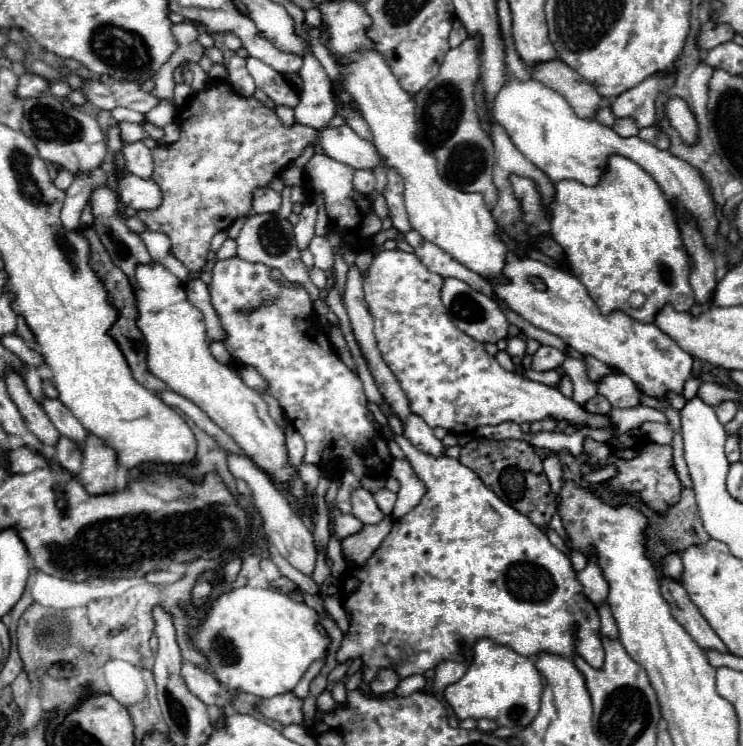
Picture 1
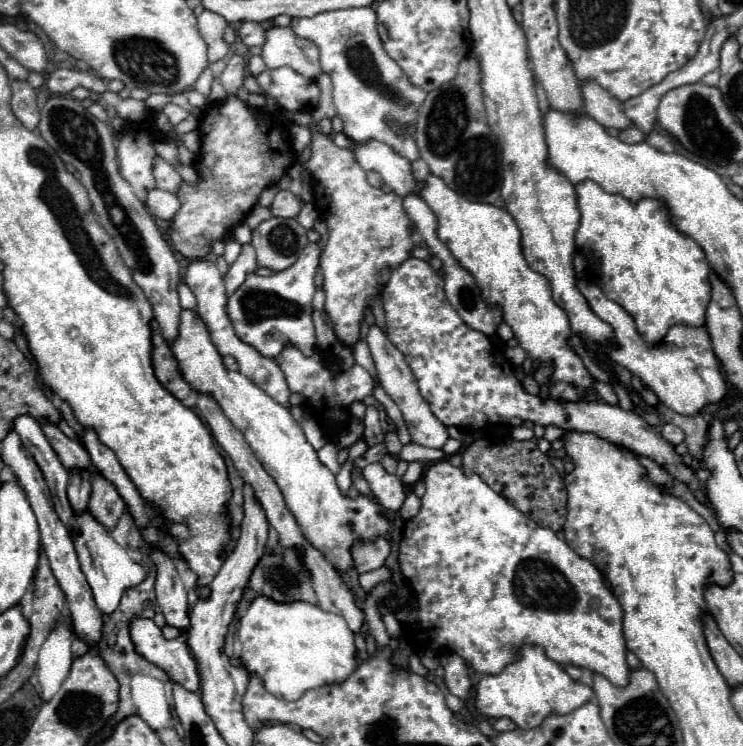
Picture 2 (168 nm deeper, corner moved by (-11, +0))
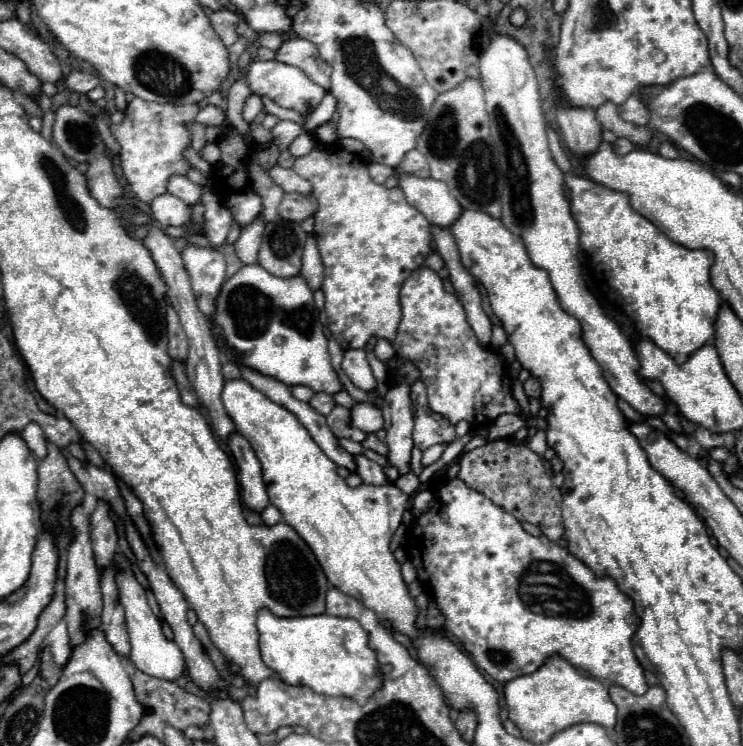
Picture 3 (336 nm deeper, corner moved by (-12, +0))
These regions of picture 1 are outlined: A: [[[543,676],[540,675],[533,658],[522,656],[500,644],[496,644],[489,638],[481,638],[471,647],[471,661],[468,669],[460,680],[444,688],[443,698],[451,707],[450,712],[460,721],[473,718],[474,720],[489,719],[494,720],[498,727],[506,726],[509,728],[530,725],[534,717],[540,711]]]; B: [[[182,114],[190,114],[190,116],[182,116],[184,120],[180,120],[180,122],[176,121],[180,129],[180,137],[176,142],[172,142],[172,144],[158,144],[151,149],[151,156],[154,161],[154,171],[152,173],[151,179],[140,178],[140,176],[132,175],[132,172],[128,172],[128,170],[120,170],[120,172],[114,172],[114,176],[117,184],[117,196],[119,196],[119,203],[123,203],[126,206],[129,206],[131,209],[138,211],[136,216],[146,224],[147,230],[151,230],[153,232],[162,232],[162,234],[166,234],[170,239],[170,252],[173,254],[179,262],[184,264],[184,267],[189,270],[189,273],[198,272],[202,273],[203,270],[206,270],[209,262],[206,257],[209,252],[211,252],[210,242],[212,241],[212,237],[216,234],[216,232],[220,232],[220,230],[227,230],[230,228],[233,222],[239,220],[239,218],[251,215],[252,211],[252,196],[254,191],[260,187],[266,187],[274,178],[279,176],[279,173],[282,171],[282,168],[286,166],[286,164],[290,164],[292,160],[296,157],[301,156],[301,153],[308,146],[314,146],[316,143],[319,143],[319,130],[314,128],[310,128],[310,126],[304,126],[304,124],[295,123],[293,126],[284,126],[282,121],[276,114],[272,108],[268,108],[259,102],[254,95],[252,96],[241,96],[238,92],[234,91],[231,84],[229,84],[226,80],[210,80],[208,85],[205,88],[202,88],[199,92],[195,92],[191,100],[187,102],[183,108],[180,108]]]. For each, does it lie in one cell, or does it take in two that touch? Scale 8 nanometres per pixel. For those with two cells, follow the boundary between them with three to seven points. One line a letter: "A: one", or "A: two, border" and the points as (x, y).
A: one
B: two, border (150, 179), (158, 186), (161, 192), (161, 201), (152, 209), (140, 209), (138, 211)

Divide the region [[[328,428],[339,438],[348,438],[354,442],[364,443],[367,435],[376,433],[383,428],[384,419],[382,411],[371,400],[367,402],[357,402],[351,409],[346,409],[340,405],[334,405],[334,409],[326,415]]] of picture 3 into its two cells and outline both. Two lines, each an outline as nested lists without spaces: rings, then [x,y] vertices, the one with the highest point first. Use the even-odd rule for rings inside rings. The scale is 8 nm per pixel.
[[[371,400],[357,402],[351,409],[351,425],[359,428],[367,435],[376,433],[383,428],[382,411]]]
[[[334,405],[334,409],[326,415],[328,428],[339,438],[348,438],[354,442],[364,443],[367,434],[359,428],[351,425],[351,412],[340,405]]]

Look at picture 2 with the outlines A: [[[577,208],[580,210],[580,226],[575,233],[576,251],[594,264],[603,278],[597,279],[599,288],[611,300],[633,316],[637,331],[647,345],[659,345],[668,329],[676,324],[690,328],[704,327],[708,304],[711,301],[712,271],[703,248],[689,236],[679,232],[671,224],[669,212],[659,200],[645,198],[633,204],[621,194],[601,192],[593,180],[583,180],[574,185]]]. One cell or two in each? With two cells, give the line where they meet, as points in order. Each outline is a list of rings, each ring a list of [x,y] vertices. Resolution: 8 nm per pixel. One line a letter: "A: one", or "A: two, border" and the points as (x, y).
A: one

